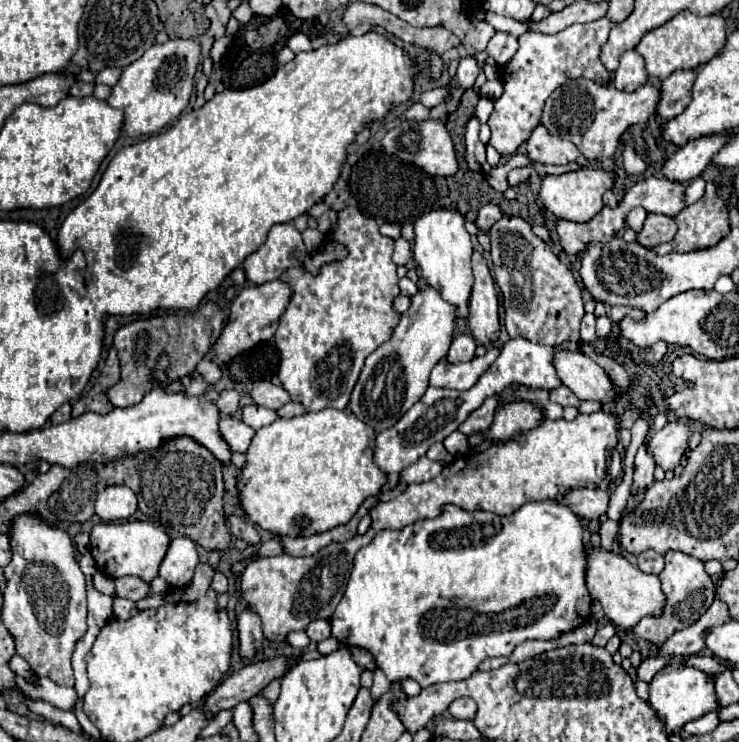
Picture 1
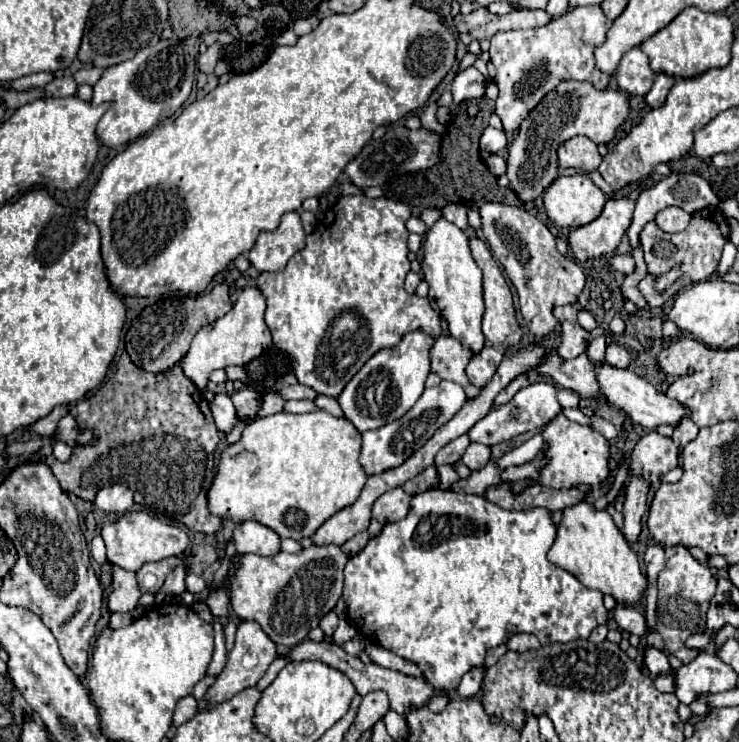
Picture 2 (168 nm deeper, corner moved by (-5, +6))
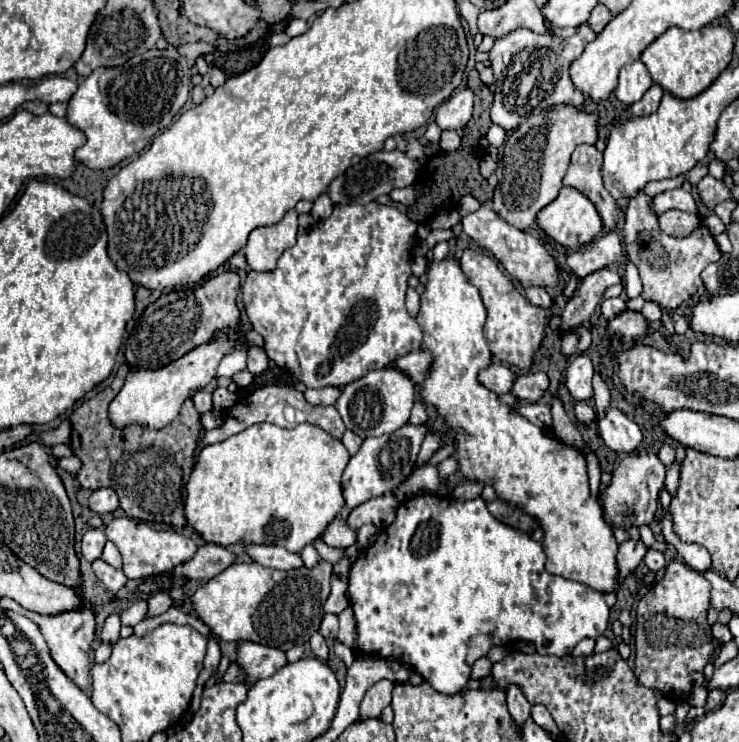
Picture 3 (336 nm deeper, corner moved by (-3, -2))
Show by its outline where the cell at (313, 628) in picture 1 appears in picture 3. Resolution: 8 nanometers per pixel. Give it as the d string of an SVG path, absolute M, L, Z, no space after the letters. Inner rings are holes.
M326 615L326 617L322 619L320 633L322 633L326 639L334 641L336 635L338 635L338 617L336 617L336 615Z

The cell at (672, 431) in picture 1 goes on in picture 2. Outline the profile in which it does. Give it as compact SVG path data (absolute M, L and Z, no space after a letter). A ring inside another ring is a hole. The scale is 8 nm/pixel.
M656 431L646 433L632 449L628 463L632 477L644 477L646 483L652 487L658 485L662 475L678 465L678 447L670 437L662 437Z

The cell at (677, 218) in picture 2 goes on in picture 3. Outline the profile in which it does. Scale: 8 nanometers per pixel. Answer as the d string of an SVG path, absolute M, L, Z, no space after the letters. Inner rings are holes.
M670 209L660 217L660 229L674 237L686 237L700 225L700 219L686 211Z

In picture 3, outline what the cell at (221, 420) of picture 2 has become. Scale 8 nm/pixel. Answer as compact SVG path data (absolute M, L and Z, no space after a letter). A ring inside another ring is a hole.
M198 391L198 393L194 393L192 401L194 401L194 407L196 407L198 413L212 411L212 393L208 393L208 391Z

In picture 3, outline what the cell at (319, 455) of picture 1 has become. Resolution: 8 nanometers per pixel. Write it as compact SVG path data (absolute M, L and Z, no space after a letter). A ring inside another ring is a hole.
M272 423L252 425L222 443L204 447L196 457L194 471L186 485L188 525L208 543L224 547L232 543L264 543L280 545L290 553L298 553L302 547L314 543L328 523L344 511L342 471L348 461L350 453L342 441L322 431L322 427L314 427L310 423L296 425L294 429L282 429Z

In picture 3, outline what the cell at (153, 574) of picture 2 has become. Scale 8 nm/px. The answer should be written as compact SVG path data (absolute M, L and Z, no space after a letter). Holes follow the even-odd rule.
M208 543L208 545L198 547L198 551L192 559L174 567L172 573L178 579L196 579L196 581L212 579L214 575L218 575L226 567L230 567L230 563L234 563L234 555L228 549Z

